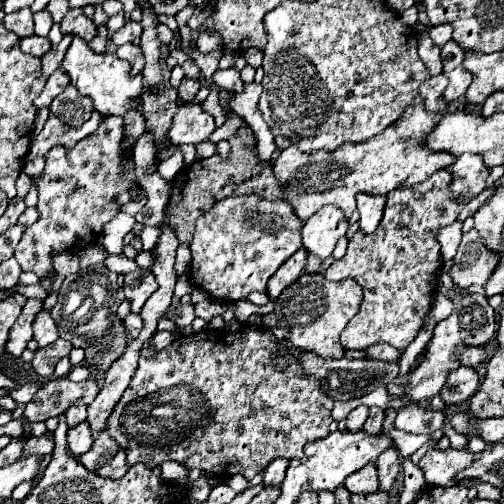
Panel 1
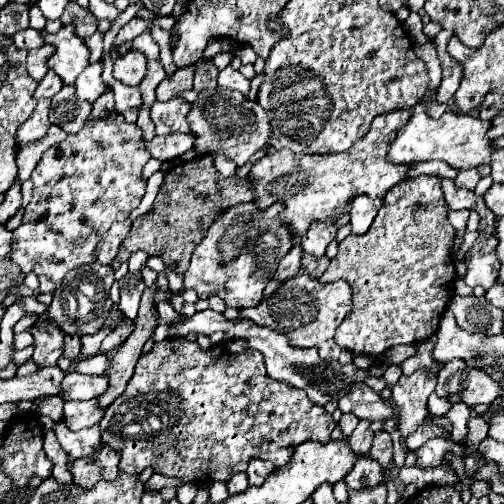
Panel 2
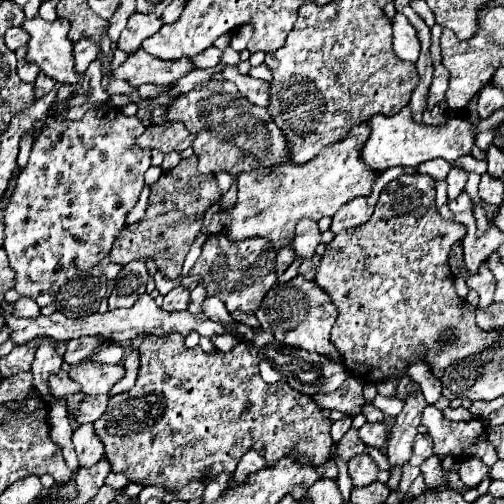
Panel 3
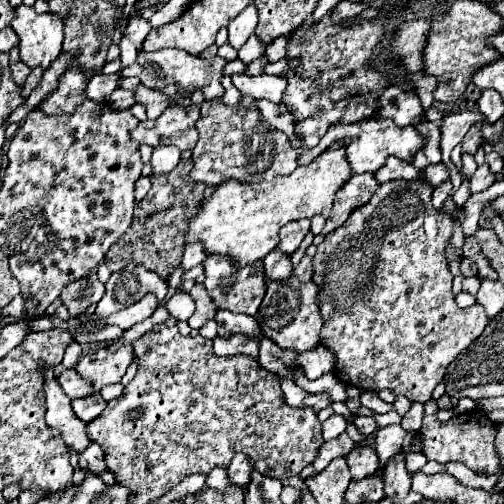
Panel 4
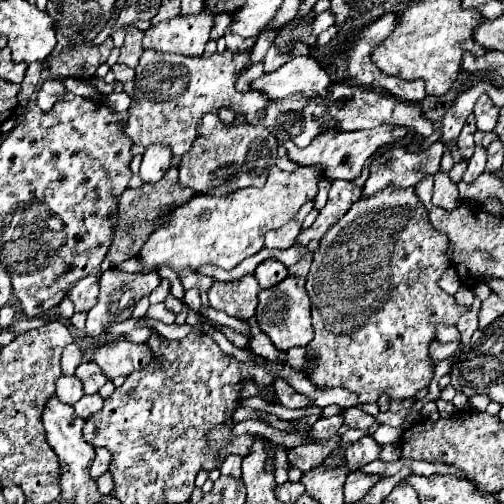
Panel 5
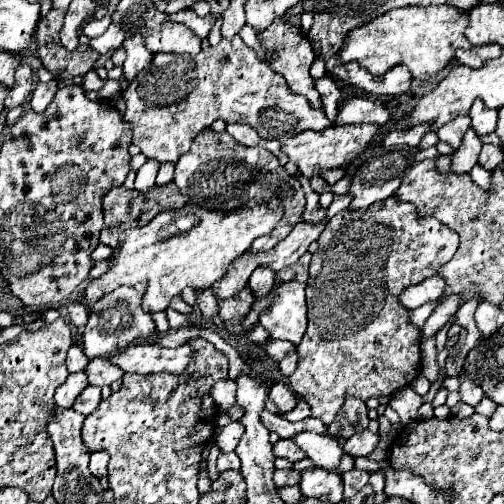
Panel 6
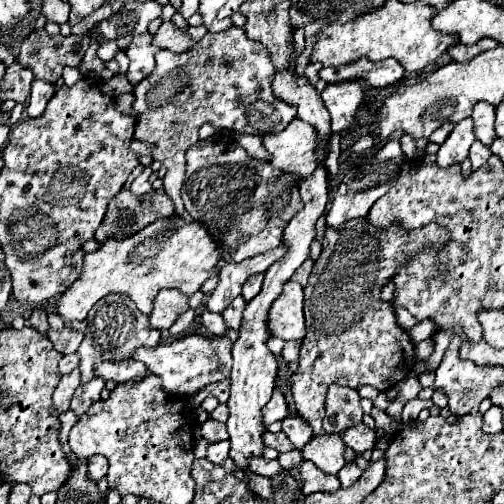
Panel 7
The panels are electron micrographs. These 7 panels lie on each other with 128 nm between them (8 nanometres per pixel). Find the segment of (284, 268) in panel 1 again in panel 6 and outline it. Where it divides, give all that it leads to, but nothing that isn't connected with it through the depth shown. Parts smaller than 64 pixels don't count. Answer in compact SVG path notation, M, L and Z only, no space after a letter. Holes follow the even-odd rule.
M260 266L260 268L256 268L256 270L252 272L252 276L250 276L250 280L248 280L248 286L252 288L252 292L254 292L256 296L266 296L266 294L272 290L274 280L276 280L276 272L272 272L270 268Z

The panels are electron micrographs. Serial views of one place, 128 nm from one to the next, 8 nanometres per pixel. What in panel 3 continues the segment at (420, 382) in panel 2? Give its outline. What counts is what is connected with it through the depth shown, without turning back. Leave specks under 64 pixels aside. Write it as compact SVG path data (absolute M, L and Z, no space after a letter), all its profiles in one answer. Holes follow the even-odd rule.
M416 388L416 392L408 392L408 398L402 400L404 408L402 412L394 418L394 424L390 428L390 438L388 438L388 446L386 446L386 456L390 460L392 472L390 472L390 480L388 486L390 490L398 488L400 482L400 468L406 460L410 460L412 456L412 442L416 438L416 428L420 424L422 418L422 410L426 408L426 400L424 394Z

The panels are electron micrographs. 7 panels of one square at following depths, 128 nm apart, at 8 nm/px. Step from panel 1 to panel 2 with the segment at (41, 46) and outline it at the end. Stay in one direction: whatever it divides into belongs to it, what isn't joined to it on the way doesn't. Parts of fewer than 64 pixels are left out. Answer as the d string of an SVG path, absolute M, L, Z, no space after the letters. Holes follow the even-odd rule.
M28 28L28 30L20 30L20 32L16 32L14 36L12 36L12 40L14 40L14 44L18 46L18 48L24 48L24 50L32 50L32 48L40 48L40 46L44 46L44 40L40 40L40 32L38 30L32 30L32 28Z

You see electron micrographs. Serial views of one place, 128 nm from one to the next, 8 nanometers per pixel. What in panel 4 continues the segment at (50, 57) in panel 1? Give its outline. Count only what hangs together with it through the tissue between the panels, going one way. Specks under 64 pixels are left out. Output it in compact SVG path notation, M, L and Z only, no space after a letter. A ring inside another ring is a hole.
M12 48L12 52L10 52L10 70L12 70L16 84L20 84L20 86L26 82L26 76L30 74L30 68L24 62L20 62L18 48Z

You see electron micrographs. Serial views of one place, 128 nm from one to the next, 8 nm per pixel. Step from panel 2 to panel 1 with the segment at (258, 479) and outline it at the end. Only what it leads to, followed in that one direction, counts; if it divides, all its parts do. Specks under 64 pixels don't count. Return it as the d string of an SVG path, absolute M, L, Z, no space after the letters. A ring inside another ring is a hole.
M274 460L268 464L264 470L264 484L266 486L276 486L280 480L284 480L284 468L288 468L288 460Z

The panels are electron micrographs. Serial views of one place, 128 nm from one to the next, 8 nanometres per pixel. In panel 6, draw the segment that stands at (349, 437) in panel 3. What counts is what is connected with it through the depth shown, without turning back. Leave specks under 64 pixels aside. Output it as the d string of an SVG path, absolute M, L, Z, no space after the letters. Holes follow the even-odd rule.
M280 440L280 442L274 446L274 456L286 458L286 460L290 460L290 462L298 462L298 460L304 460L304 458L306 458L306 452L302 452L292 440Z

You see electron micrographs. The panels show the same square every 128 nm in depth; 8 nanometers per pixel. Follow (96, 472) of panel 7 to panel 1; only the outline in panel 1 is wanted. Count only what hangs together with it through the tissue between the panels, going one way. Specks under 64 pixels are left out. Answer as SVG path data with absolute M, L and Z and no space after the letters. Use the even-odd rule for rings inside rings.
M80 422L76 428L68 430L68 450L74 456L88 452L92 446L92 432L88 422Z

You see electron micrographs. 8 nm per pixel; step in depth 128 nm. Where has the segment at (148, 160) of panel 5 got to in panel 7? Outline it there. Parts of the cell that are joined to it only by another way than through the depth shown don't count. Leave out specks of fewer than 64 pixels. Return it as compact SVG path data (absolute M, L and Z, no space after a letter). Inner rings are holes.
M146 166L144 172L132 182L130 192L132 192L132 194L144 194L144 192L148 192L148 190L152 188L152 184L150 184L150 174L152 174L152 168Z

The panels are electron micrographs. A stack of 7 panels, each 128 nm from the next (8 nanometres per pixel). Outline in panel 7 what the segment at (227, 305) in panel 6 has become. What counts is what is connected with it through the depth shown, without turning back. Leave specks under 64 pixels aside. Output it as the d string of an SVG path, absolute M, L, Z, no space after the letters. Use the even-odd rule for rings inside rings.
M238 296L224 312L222 312L222 318L226 322L228 328L234 328L234 330L240 330L240 322L242 322L242 312L246 308L246 300L242 296Z

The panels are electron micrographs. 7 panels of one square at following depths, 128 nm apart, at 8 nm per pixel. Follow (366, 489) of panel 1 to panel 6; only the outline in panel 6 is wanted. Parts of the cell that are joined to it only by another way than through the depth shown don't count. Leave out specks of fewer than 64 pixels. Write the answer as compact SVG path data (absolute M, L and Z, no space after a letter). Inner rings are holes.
M370 430L356 432L352 438L346 440L344 452L350 454L350 456L368 456L378 446L378 440L380 440L380 436L372 434Z

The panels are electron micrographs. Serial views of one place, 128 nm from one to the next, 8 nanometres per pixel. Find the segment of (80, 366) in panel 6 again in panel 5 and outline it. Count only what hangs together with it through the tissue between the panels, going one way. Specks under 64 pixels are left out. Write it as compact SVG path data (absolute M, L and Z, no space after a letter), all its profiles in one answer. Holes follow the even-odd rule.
M68 344L62 352L62 374L72 376L72 372L78 368L80 362L82 362L80 348L76 344Z

